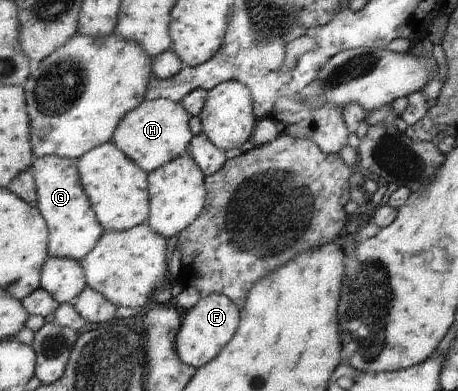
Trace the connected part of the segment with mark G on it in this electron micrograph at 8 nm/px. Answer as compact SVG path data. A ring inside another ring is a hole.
M60 155L35 157L30 172L34 176L39 196L37 207L50 228L50 256L74 260L86 258L96 249L96 245L106 231L83 187L79 160L60 157Z

